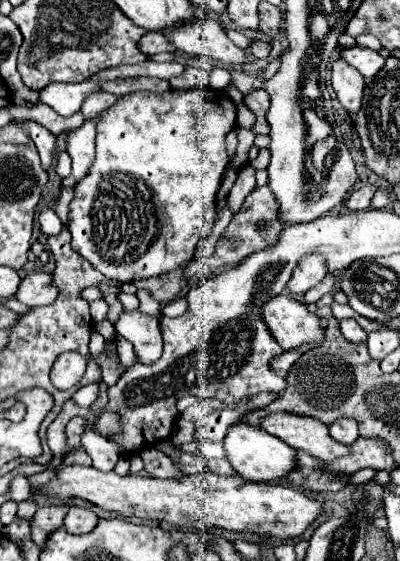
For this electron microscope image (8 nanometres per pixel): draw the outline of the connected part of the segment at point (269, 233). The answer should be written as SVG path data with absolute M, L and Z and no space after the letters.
M268 185L254 189L254 191L248 195L248 199L244 201L242 211L240 211L236 217L232 217L228 229L224 231L224 235L222 235L222 239L220 239L216 251L214 251L214 255L208 257L208 259L204 259L204 261L200 261L200 263L198 263L198 261L192 261L192 263L186 267L186 279L190 281L190 279L196 277L196 275L204 275L204 277L206 277L206 275L210 275L210 273L216 271L216 269L236 267L236 265L240 265L240 261L244 261L248 255L252 255L252 253L256 253L256 251L260 251L260 249L266 249L268 245L276 245L276 237L280 237L282 229L286 227L286 225L280 225L280 221L276 221L278 209L280 209L280 207L278 207L278 201L276 201L274 193L268 189Z

